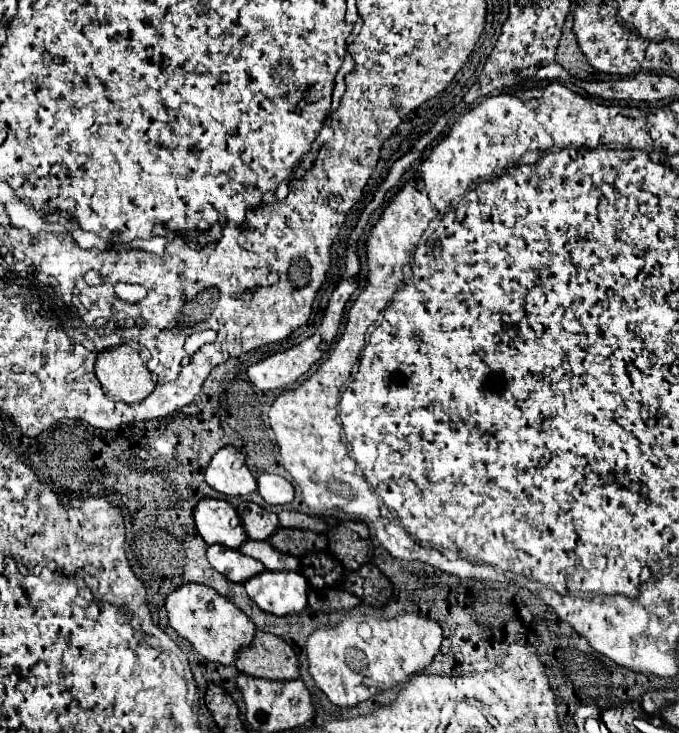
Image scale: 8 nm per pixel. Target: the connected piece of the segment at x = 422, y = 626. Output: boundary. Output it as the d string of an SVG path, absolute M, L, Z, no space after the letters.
M405 613L389 621L373 619L373 639L359 635L359 623L355 617L343 619L337 627L319 627L307 641L309 673L317 687L337 707L355 707L379 691L391 689L405 679L421 673L431 665L435 653L441 647L441 627L433 619Z

